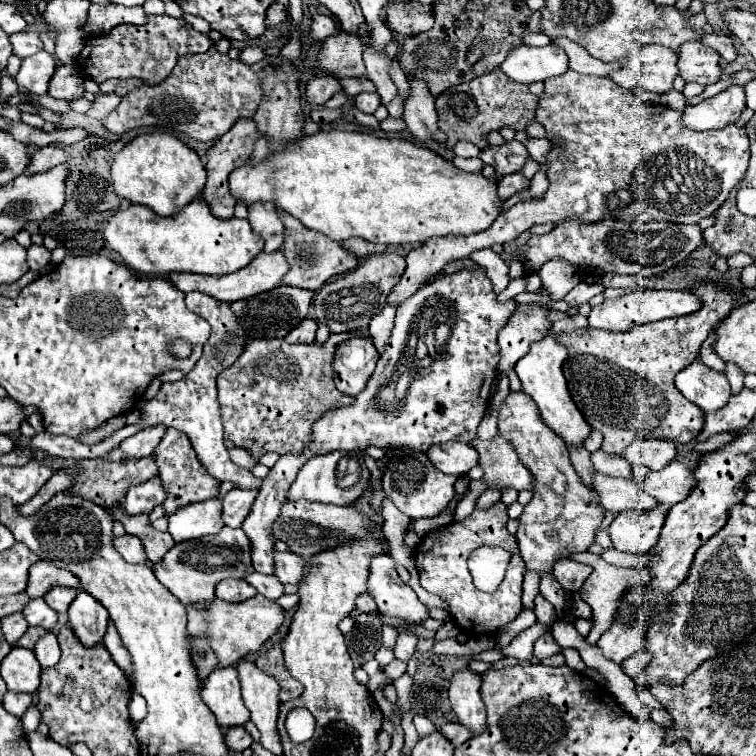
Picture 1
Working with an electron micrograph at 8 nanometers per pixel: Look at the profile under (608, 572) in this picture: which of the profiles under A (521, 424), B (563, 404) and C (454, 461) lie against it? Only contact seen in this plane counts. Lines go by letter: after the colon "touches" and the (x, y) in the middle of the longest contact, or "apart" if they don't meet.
A: touches (577, 552)
B: apart
C: apart

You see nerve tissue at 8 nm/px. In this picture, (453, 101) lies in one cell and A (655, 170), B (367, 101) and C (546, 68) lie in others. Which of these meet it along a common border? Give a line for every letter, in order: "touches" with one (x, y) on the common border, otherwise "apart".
A: touches (535, 107)
B: apart
C: touches (510, 78)

